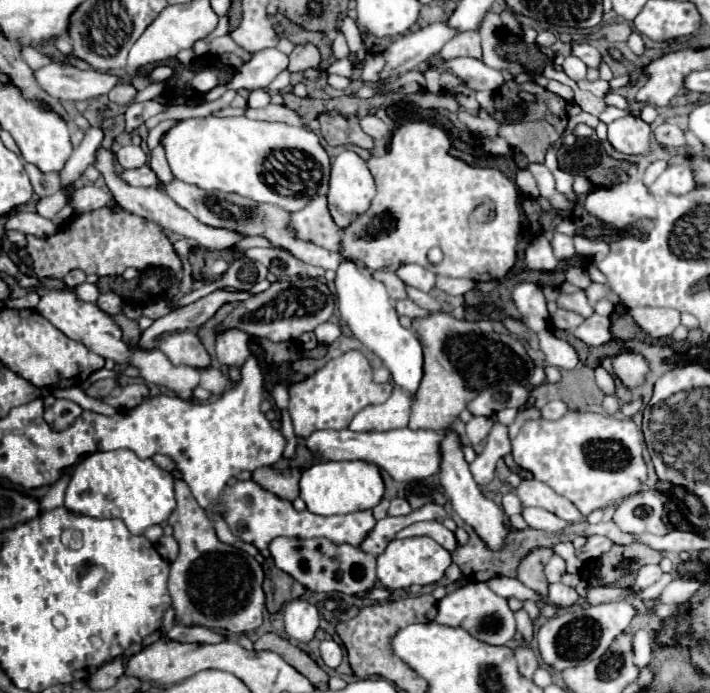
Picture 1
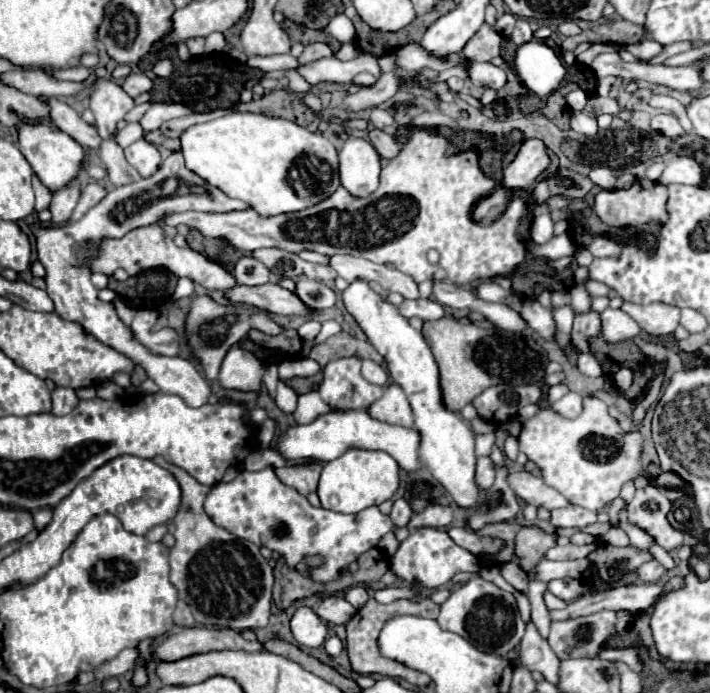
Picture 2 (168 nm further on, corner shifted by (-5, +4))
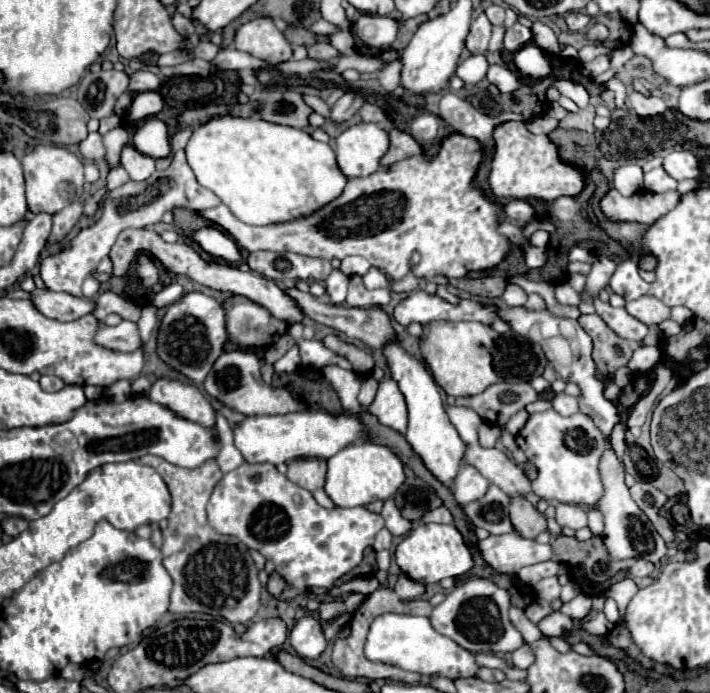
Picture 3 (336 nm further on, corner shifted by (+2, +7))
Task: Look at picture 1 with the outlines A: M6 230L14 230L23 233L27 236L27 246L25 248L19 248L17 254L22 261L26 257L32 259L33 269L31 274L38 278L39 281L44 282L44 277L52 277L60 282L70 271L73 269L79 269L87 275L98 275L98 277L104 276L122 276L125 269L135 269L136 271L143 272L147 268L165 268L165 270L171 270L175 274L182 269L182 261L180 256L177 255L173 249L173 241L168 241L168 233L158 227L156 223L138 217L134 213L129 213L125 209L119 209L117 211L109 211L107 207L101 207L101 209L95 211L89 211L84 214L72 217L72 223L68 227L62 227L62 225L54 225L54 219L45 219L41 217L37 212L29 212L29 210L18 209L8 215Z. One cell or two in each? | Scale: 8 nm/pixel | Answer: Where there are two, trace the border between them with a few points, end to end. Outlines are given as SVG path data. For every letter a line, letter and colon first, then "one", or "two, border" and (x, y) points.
A: two, border (62, 227), (59, 231), (41, 238), (33, 234), (27, 236)

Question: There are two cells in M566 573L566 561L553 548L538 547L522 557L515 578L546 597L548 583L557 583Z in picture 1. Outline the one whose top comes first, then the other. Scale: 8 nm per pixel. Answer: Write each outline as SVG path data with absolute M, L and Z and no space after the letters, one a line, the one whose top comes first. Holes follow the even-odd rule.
M538 547L522 557L517 566L515 578L518 578L523 585L537 591L538 594L546 597L548 581L544 573L544 567L549 559L554 556L555 551L549 547Z
M554 554L548 563L546 563L544 573L548 583L557 583L566 573L566 561L559 555Z

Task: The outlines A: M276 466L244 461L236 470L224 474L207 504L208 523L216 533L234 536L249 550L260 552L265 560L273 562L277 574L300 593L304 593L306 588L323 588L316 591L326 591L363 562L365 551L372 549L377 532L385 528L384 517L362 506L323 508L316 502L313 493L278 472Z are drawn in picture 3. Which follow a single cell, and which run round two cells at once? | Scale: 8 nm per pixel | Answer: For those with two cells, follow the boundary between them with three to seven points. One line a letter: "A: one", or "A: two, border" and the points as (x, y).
A: one

